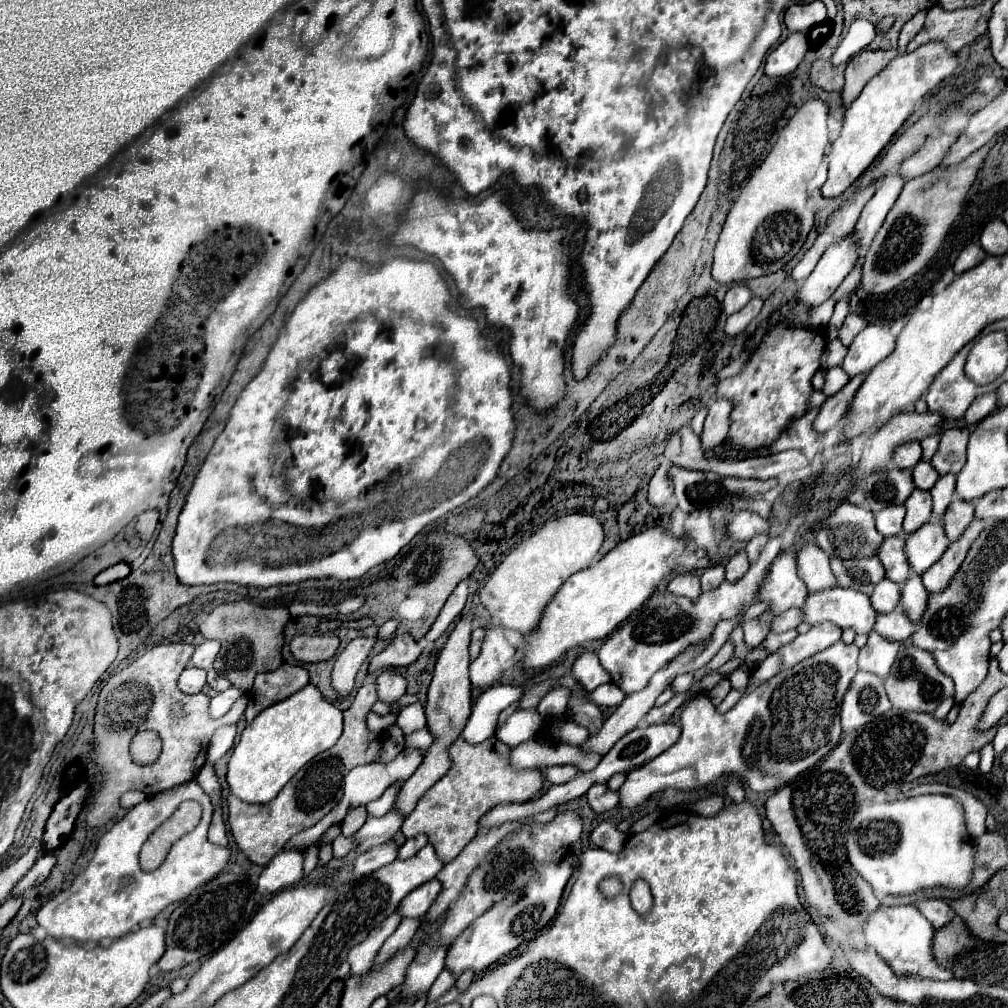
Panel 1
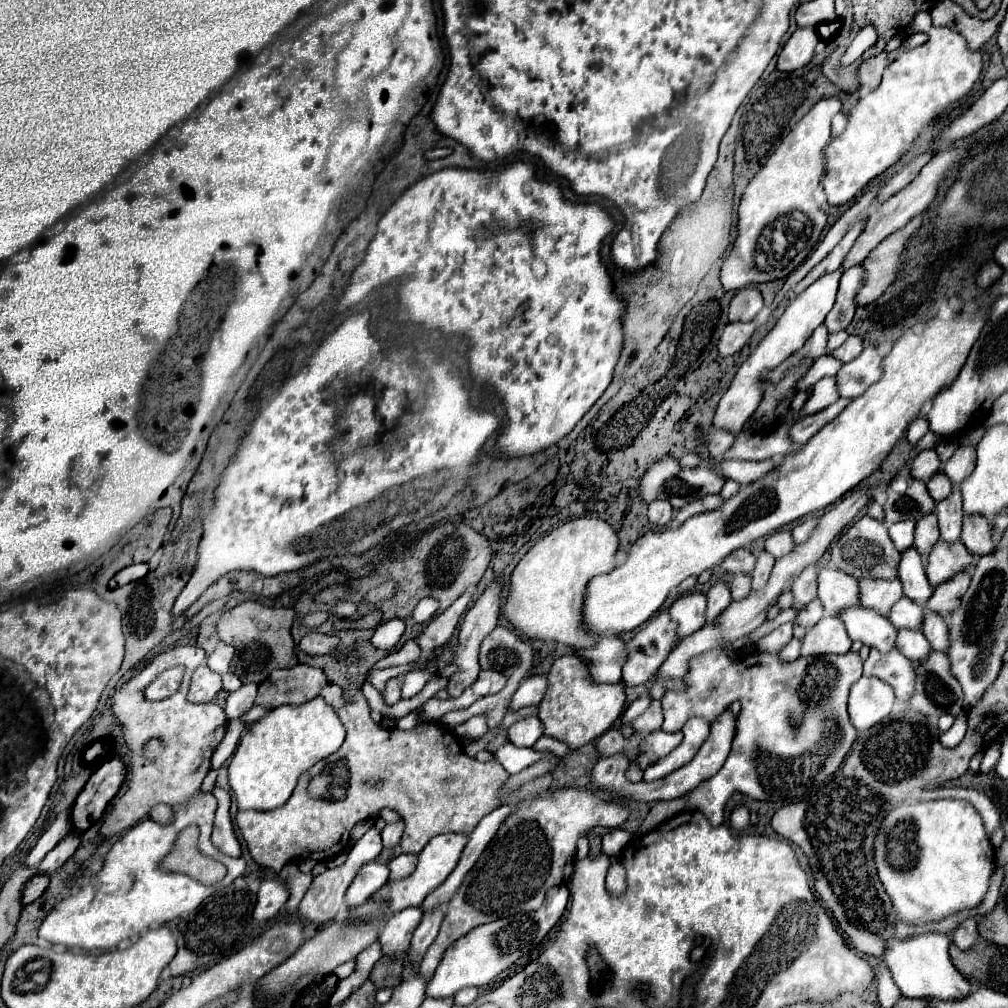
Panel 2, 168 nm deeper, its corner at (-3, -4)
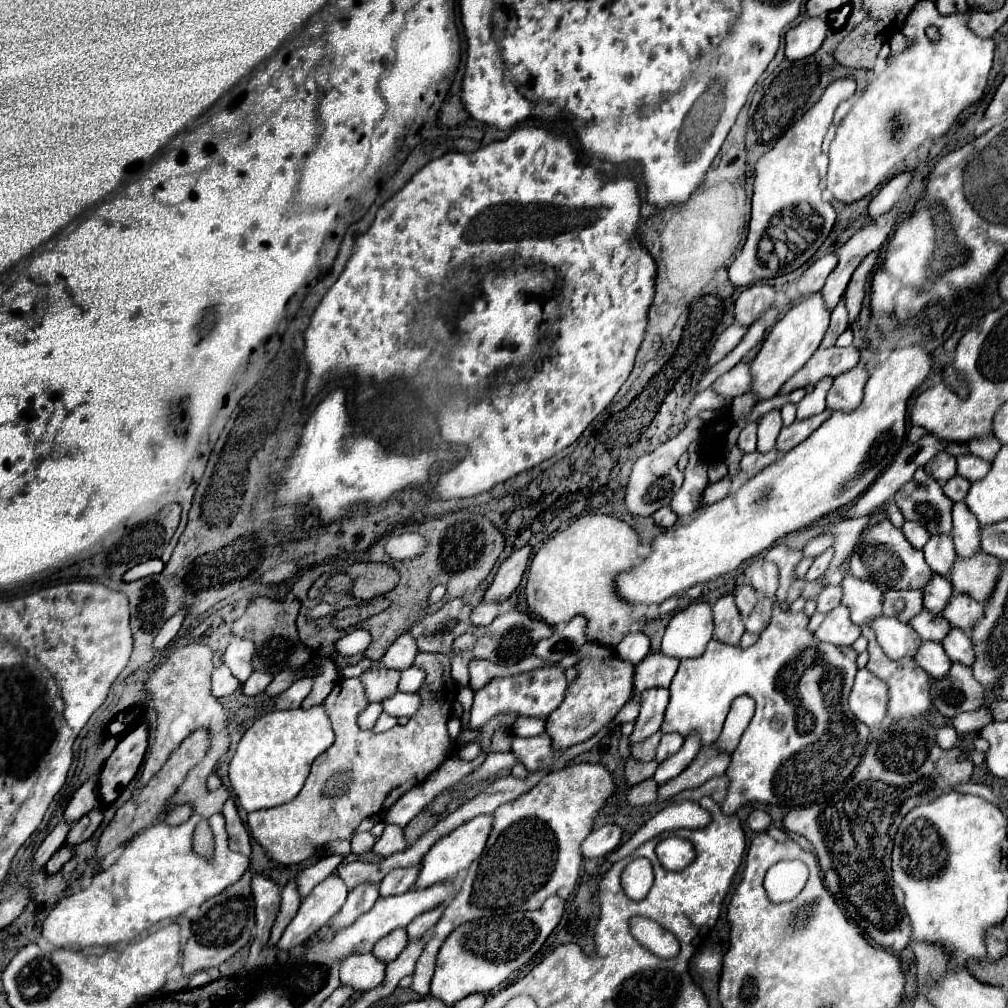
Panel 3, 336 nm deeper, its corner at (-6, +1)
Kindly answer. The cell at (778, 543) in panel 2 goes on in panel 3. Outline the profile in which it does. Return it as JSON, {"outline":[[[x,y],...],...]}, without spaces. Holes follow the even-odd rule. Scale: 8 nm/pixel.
{"outline":[[[818,535],[818,537],[812,537],[800,551],[804,557],[818,557],[820,553],[824,553],[828,547],[832,545],[832,535]]]}

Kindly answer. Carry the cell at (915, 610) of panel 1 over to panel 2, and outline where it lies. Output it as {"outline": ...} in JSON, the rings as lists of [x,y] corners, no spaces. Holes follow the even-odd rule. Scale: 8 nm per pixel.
{"outline":[[[925,612],[923,634],[929,640],[933,650],[939,650],[939,652],[949,650],[949,626],[947,626],[945,618],[941,618],[941,616],[933,614],[933,612]]]}

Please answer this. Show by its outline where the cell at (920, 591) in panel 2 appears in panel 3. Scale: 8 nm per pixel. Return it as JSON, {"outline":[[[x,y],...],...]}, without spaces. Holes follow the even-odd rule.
{"outline":[[[932,573],[932,579],[928,579],[928,587],[924,587],[922,593],[924,593],[924,607],[934,613],[940,613],[952,595],[952,585],[946,577]]]}

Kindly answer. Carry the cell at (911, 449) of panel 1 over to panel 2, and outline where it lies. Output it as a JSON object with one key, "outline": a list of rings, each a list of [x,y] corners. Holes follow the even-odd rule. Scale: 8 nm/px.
{"outline":[[[923,450],[911,464],[911,474],[917,480],[927,482],[931,476],[941,472],[941,460],[935,450]]]}

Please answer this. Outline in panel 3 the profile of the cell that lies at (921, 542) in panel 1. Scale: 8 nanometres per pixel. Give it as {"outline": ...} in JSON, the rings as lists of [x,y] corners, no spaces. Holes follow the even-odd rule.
{"outline":[[[978,551],[972,555],[972,559],[956,557],[948,579],[954,587],[954,593],[968,593],[976,601],[984,603],[996,585],[998,573],[1000,561],[984,551]]]}

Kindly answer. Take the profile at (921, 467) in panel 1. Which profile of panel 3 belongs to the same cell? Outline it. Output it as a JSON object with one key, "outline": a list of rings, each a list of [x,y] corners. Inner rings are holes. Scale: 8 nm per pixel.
{"outline":[[[954,475],[950,479],[950,483],[942,485],[942,489],[944,489],[944,495],[950,497],[952,501],[962,501],[966,497],[968,489],[970,489],[970,481],[964,479],[964,477],[960,477],[960,475]]]}

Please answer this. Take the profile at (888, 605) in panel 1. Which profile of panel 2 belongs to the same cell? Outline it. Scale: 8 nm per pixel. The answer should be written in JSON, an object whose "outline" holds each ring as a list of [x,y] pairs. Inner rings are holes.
{"outline":[[[901,598],[893,606],[889,620],[897,630],[903,630],[903,628],[905,630],[921,630],[923,616],[925,616],[925,610],[921,606],[913,604],[913,600],[909,600],[909,598]]]}

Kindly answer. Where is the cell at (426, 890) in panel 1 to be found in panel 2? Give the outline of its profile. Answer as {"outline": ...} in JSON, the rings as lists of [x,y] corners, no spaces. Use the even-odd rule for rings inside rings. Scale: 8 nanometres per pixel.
{"outline":[[[407,908],[401,910],[399,914],[393,914],[381,934],[379,934],[379,944],[383,950],[383,956],[405,956],[411,944],[411,934],[413,928],[417,928],[417,924],[421,922],[423,912],[419,908]]]}

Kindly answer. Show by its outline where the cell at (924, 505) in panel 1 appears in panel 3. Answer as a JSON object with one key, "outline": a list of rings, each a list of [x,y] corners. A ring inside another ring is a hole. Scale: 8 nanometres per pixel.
{"outline":[[[930,535],[928,543],[924,545],[924,559],[938,575],[948,575],[952,561],[956,557],[956,549],[950,535]]]}

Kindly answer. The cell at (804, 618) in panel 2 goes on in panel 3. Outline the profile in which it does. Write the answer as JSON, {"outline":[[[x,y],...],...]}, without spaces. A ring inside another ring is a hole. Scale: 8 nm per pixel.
{"outline":[[[828,585],[822,589],[822,593],[816,597],[816,611],[818,613],[830,613],[834,607],[840,605],[842,591],[840,585]]]}

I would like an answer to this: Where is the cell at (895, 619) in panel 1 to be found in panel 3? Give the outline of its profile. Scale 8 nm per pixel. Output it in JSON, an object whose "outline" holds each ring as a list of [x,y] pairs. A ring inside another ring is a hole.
{"outline":[[[928,641],[920,643],[920,651],[916,651],[914,659],[934,679],[942,679],[952,665],[952,661],[944,653],[942,645],[940,643],[928,643]]]}

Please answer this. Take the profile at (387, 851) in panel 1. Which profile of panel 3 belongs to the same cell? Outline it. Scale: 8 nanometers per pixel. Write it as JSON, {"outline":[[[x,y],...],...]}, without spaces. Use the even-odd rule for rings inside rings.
{"outline":[[[368,883],[368,887],[356,887],[356,891],[348,893],[348,899],[346,899],[344,907],[332,917],[330,929],[336,931],[340,927],[346,927],[346,925],[354,923],[362,913],[366,913],[376,903],[378,897],[380,897],[380,893],[378,893],[376,883]]]}

